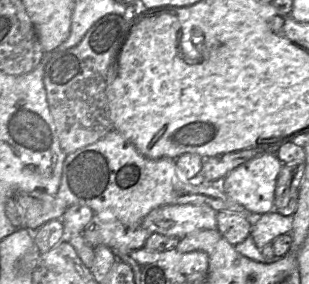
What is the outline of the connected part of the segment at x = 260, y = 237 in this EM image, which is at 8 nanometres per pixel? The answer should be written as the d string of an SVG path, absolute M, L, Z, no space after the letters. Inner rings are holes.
M277 211L262 214L252 225L250 236L253 237L257 247L261 249L267 243L284 233L291 233L293 227L293 215L284 216Z

